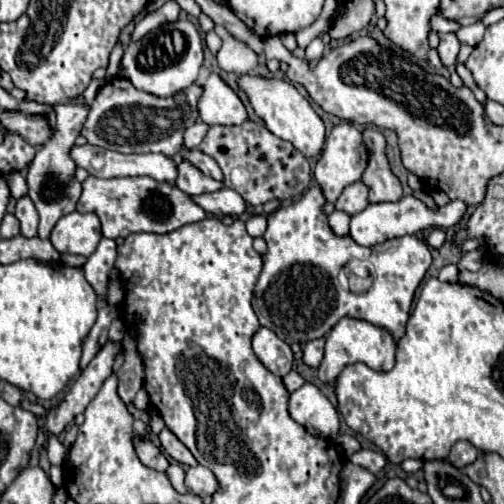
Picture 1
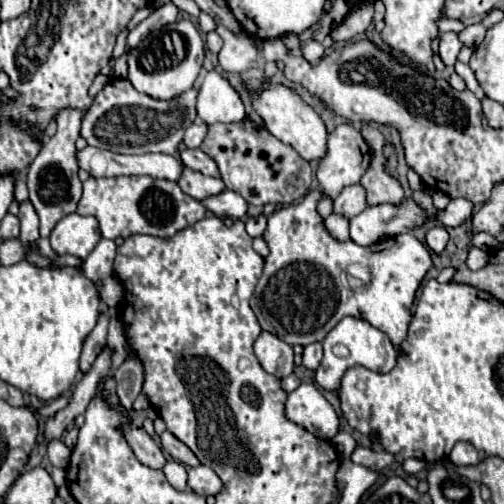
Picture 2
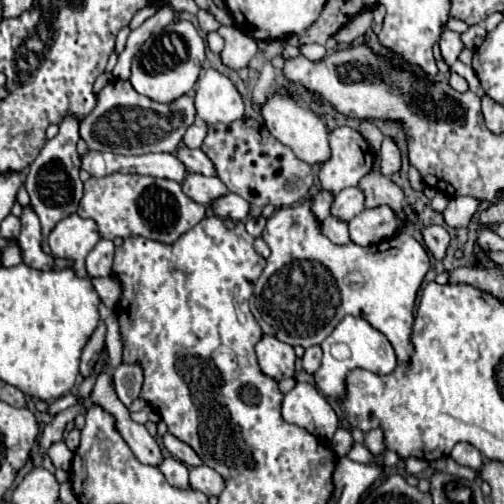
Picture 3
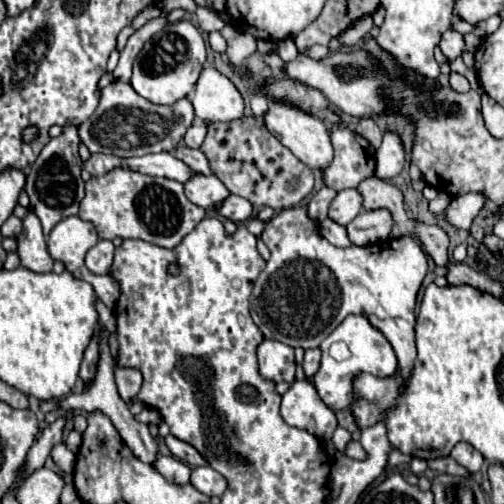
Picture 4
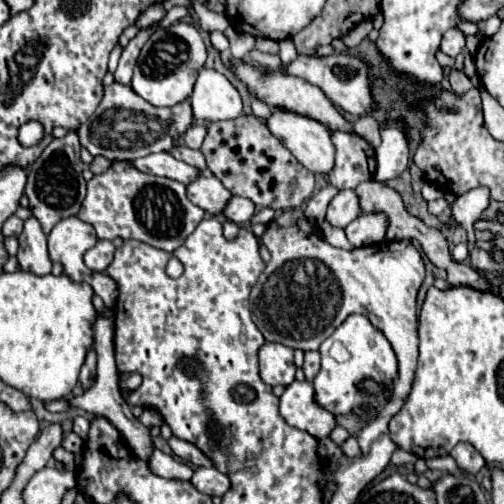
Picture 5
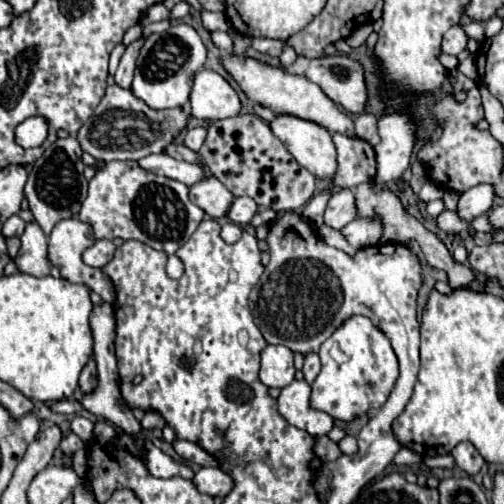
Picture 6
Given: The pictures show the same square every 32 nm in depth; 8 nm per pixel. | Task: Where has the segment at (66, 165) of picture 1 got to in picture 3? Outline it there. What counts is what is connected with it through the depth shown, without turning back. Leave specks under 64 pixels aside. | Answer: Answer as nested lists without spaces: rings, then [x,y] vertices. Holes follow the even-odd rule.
[[[64,116],[64,120],[58,124],[60,128],[58,134],[52,140],[46,140],[38,158],[30,164],[30,172],[26,176],[26,190],[30,194],[30,204],[40,218],[44,238],[62,218],[78,210],[78,202],[82,198],[82,180],[78,178],[80,156],[76,152],[76,142],[80,140],[78,124],[80,120],[76,120],[76,116]]]

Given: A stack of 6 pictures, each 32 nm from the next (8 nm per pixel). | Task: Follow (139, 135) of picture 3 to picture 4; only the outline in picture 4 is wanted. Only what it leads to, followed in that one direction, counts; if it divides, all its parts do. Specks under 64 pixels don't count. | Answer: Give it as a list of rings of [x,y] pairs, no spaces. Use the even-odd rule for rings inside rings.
[[[114,80],[112,84],[100,90],[98,108],[84,124],[78,126],[78,132],[80,132],[80,140],[88,146],[90,152],[128,158],[128,156],[144,156],[150,152],[172,152],[172,148],[178,146],[180,138],[190,128],[192,120],[194,120],[194,108],[188,98],[178,100],[174,108],[160,106],[160,104],[152,104],[150,100],[144,100],[140,94],[134,92],[134,88],[128,82]]]

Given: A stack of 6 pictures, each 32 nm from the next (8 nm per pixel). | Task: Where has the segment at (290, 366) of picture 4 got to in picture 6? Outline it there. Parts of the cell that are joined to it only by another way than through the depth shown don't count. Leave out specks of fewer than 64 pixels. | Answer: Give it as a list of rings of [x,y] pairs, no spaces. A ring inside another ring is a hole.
[[[268,344],[260,352],[260,380],[270,388],[284,388],[294,380],[294,352],[280,344]]]

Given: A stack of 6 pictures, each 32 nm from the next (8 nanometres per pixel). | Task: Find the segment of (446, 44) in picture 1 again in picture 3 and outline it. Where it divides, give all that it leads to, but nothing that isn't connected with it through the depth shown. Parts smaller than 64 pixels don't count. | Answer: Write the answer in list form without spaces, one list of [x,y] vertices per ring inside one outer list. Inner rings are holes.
[[[450,30],[442,32],[442,36],[440,36],[440,52],[442,52],[442,58],[444,58],[444,62],[448,66],[452,66],[456,62],[462,48],[464,48],[464,44],[462,44],[458,32],[450,32]]]

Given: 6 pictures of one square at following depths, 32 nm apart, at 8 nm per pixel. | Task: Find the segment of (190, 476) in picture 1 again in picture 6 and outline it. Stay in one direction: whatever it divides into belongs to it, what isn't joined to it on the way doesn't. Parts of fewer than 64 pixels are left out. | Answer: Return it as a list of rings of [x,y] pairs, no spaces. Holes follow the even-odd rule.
[[[200,468],[196,470],[192,482],[200,492],[208,496],[226,496],[234,486],[232,478],[220,468]]]

